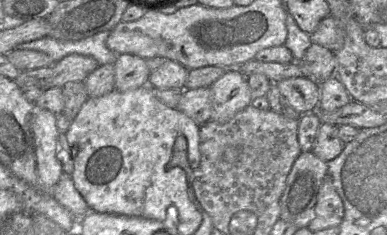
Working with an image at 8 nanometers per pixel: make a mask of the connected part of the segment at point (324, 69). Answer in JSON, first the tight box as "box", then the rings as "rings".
{"box":[298,43,336,83],"rings":[[[312,43],[303,59],[298,62],[306,78],[323,83],[336,73],[335,52]]]}

